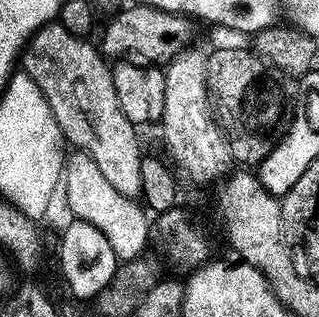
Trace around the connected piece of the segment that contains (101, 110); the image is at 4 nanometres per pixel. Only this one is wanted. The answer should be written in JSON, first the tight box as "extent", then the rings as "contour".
{"extent":[25,28,149,212],"contour":[[[52,28],[31,45],[25,66],[28,71],[31,69],[30,77],[38,83],[55,110],[68,143],[80,146],[86,152],[89,160],[93,160],[94,166],[100,170],[105,184],[117,192],[120,200],[125,200],[131,210],[143,212],[149,205],[136,127],[117,112],[117,104],[113,104],[109,92],[107,71],[89,47],[87,42],[74,42],[62,30]]]}

